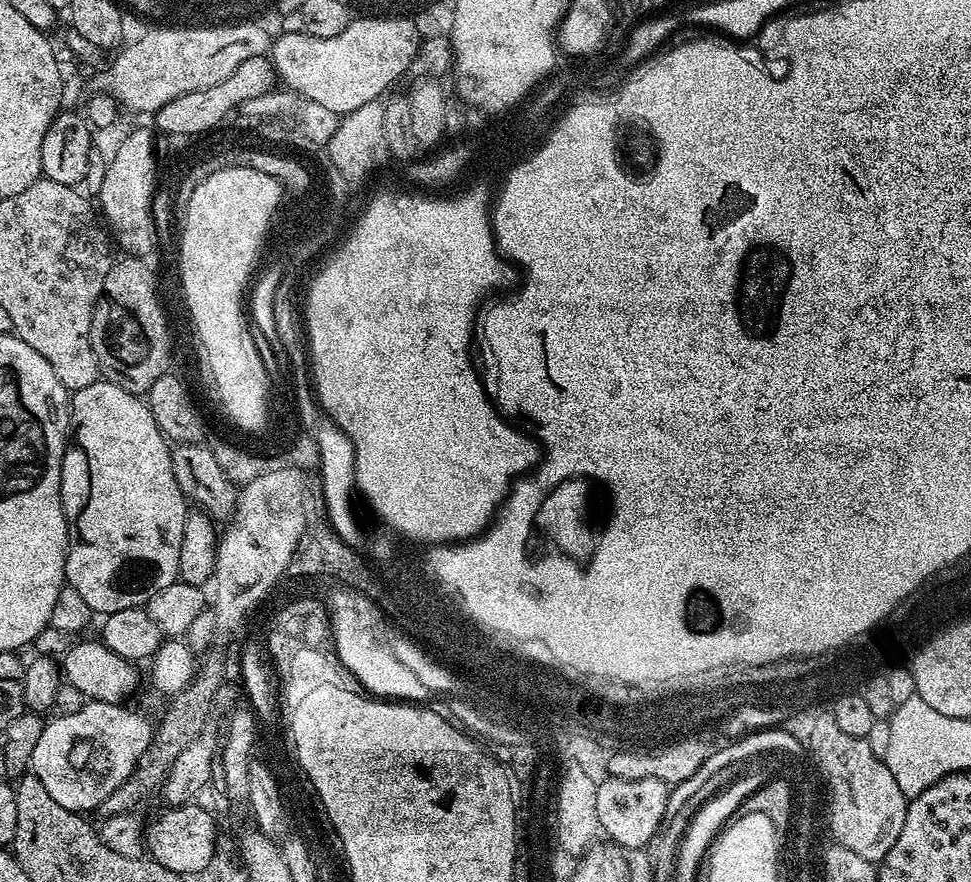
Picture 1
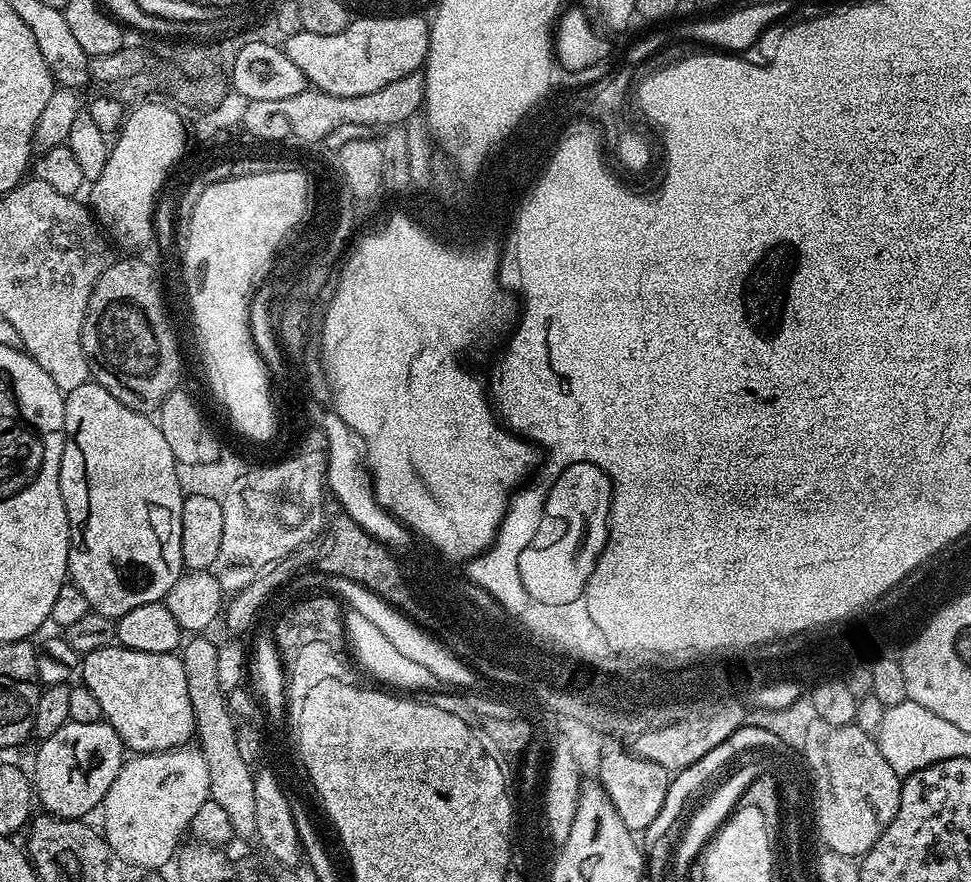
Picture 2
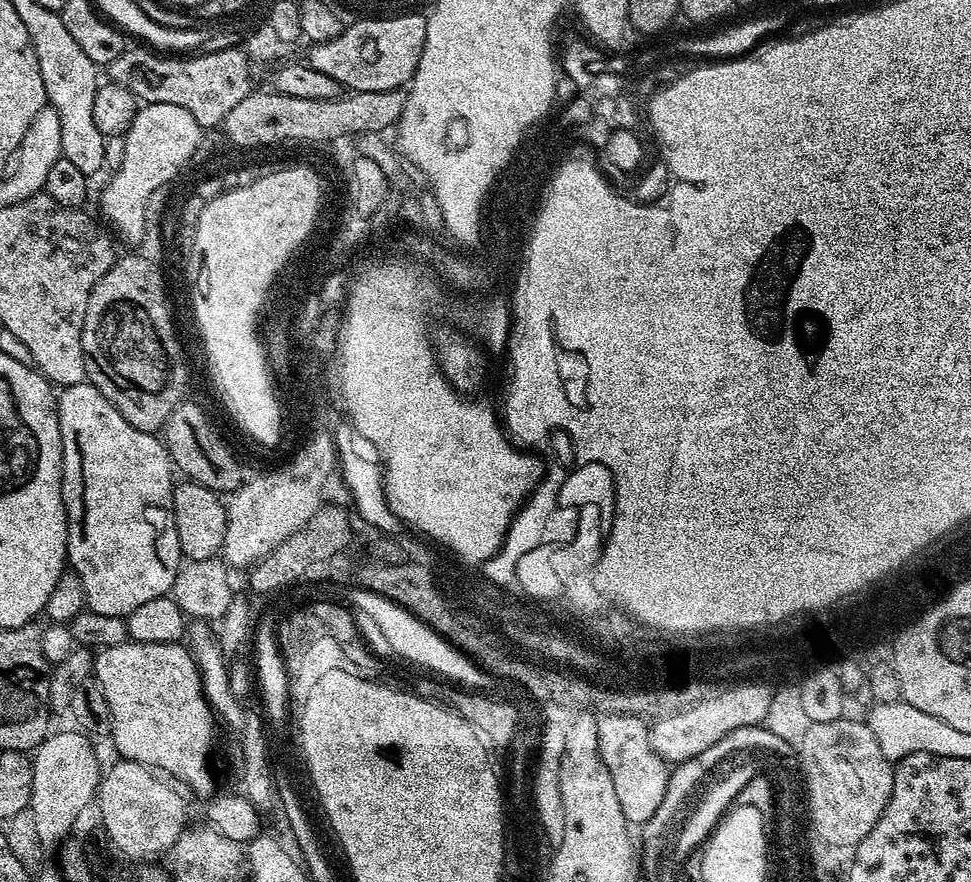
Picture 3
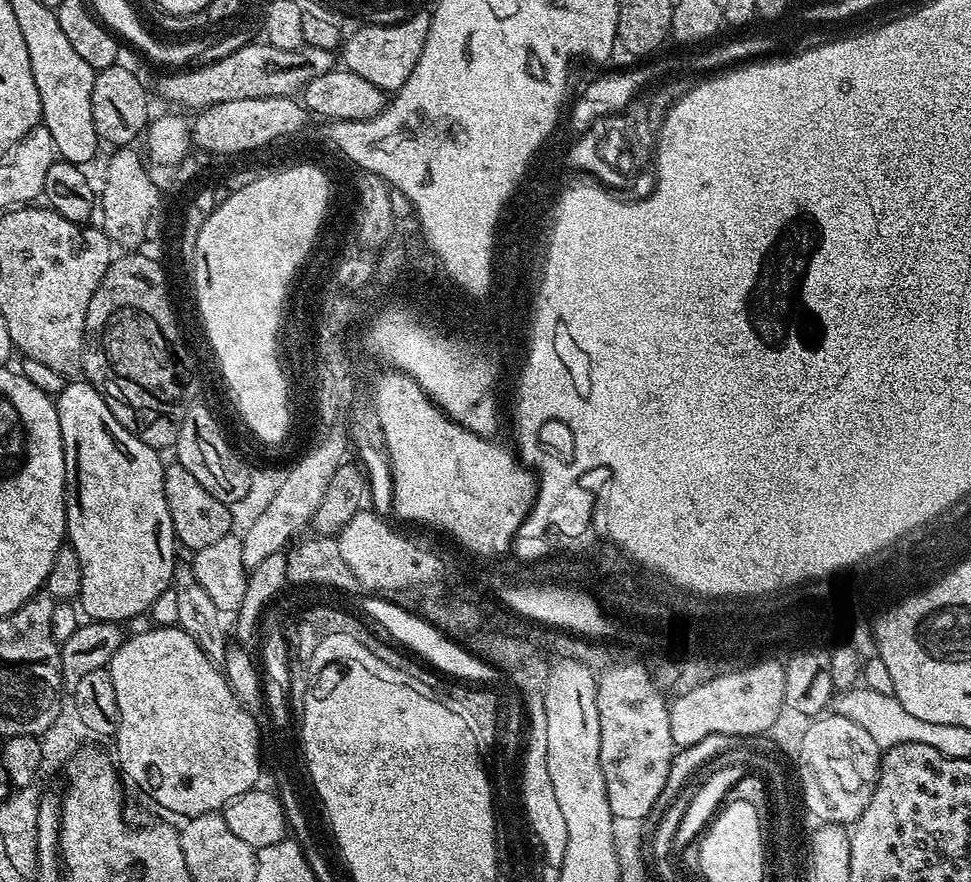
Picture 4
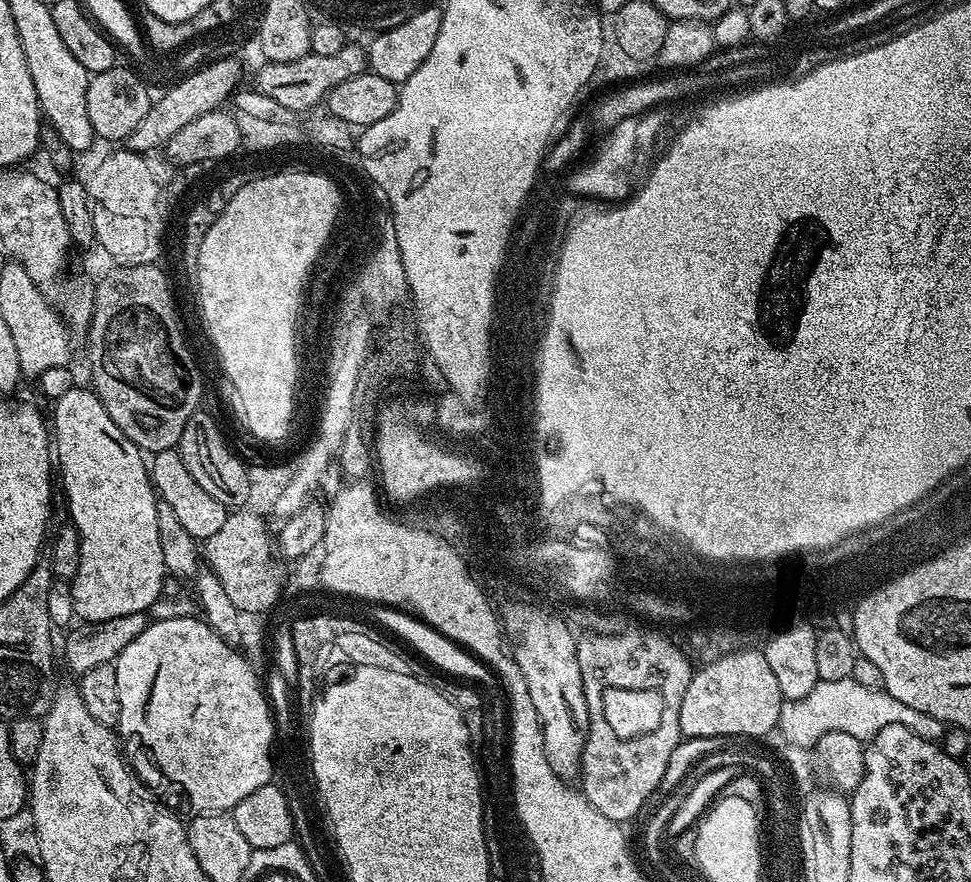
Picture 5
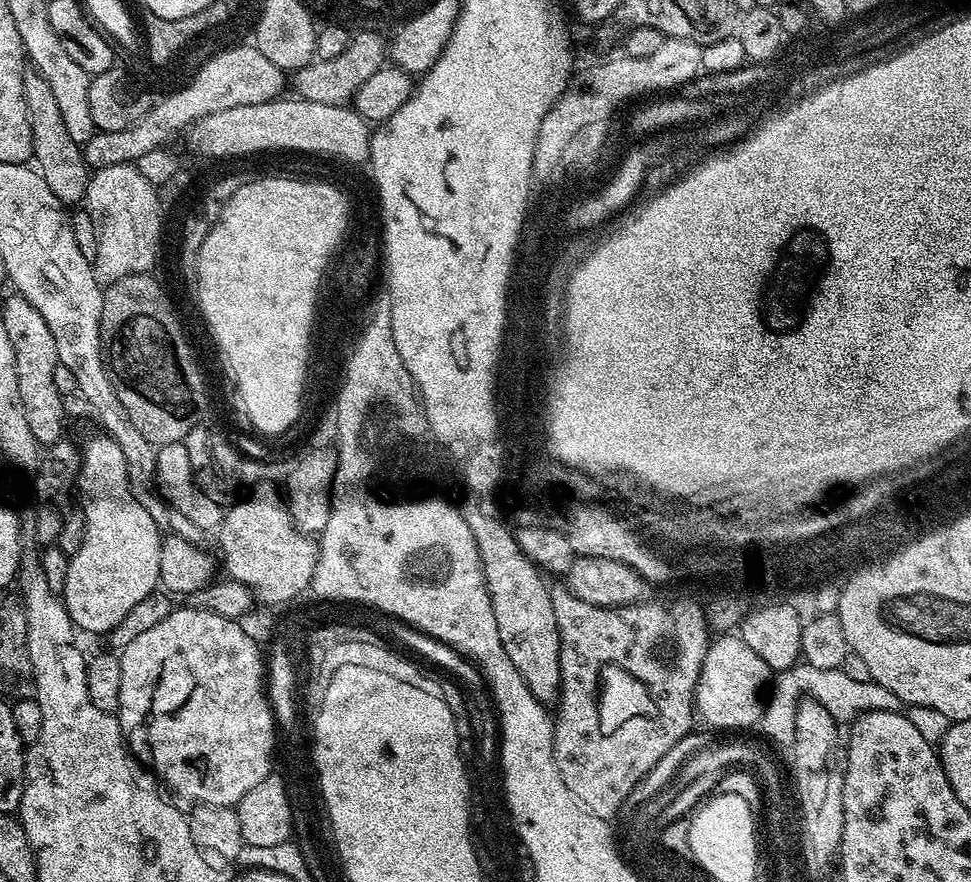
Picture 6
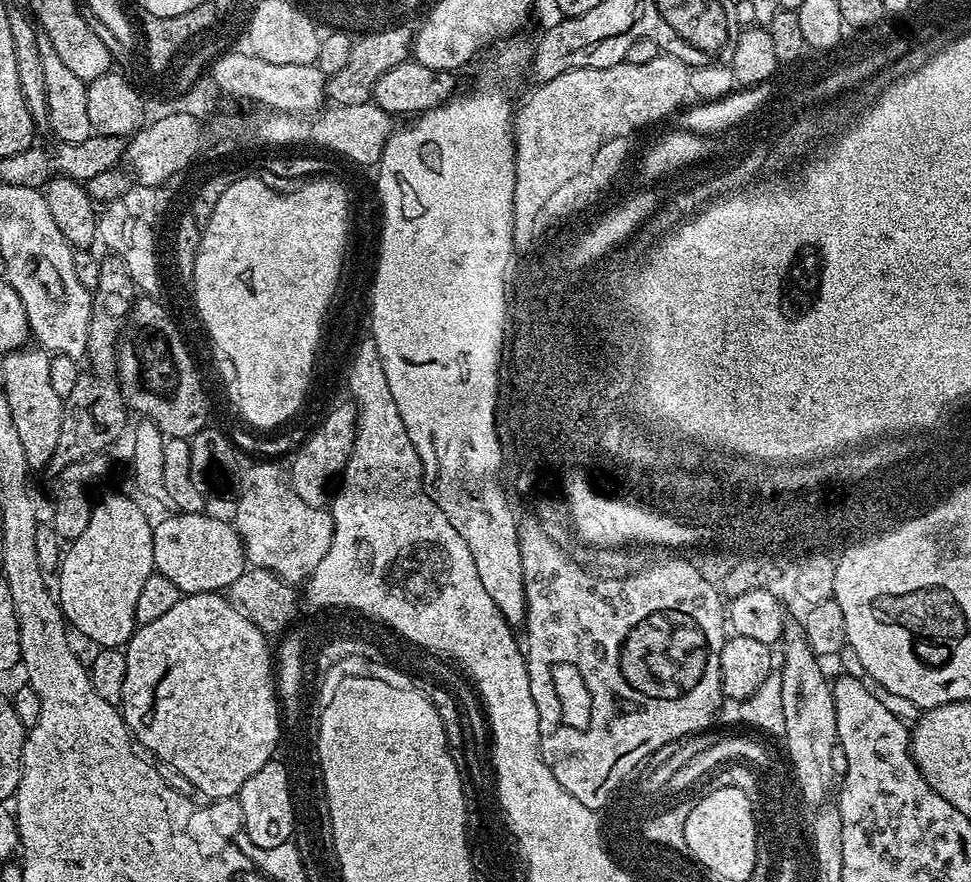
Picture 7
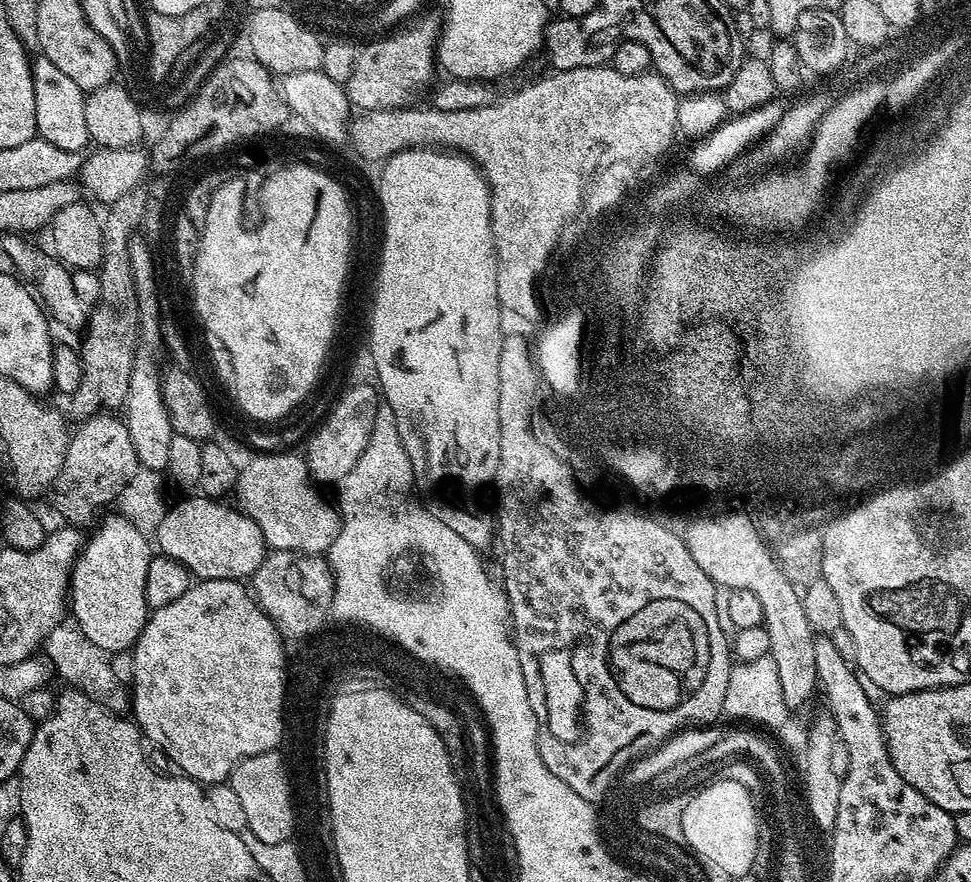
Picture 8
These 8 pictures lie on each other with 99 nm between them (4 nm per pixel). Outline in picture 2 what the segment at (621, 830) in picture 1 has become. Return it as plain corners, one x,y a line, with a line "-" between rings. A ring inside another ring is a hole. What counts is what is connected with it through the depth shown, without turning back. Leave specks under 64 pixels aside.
610,747
598,757
599,783
608,791
610,802
614,802
614,810
618,810
618,818
626,822
626,826
634,834
643,833
644,829
654,822
658,810
666,802
668,793
669,769
658,762
643,760
635,751
623,752
620,748

